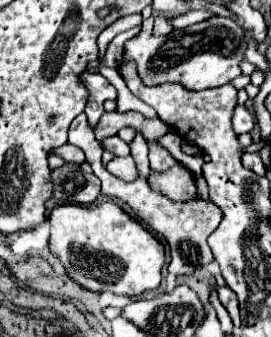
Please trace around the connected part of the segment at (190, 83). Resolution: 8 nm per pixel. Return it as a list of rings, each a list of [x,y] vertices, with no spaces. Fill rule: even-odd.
[[[152,17],[144,19],[140,35],[130,39],[124,47],[124,57],[134,59],[138,73],[146,85],[160,85],[164,81],[182,83],[186,89],[200,91],[230,83],[240,75],[240,63],[246,51],[244,29],[226,17],[212,17],[208,21],[178,29],[166,37],[152,35]]]

